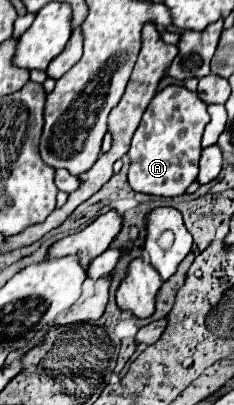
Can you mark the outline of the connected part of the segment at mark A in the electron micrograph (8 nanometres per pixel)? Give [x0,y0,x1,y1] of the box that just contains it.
[129,86,209,196]

